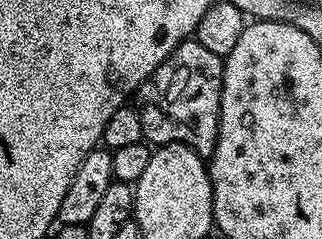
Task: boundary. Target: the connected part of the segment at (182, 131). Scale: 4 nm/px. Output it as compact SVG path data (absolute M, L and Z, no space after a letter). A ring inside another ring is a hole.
M196 39L182 41L179 47L141 84L135 94L135 108L143 123L143 138L150 146L182 141L201 157L213 156L221 118L221 84L225 66Z

